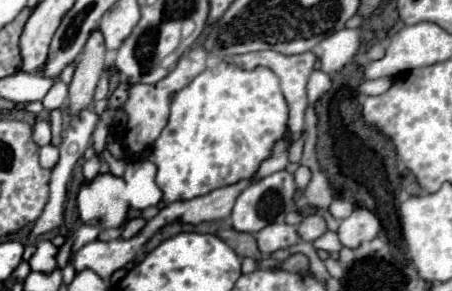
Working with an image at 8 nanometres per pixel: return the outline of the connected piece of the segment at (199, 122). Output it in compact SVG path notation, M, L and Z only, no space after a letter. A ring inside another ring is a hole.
M221 60L215 68L207 68L195 76L183 90L179 90L171 102L171 116L161 136L155 140L149 160L157 164L157 186L163 192L163 200L191 200L209 194L215 188L235 184L241 178L253 176L261 160L269 156L273 144L287 136L287 104L279 88L279 80L269 68L241 70L229 60Z

